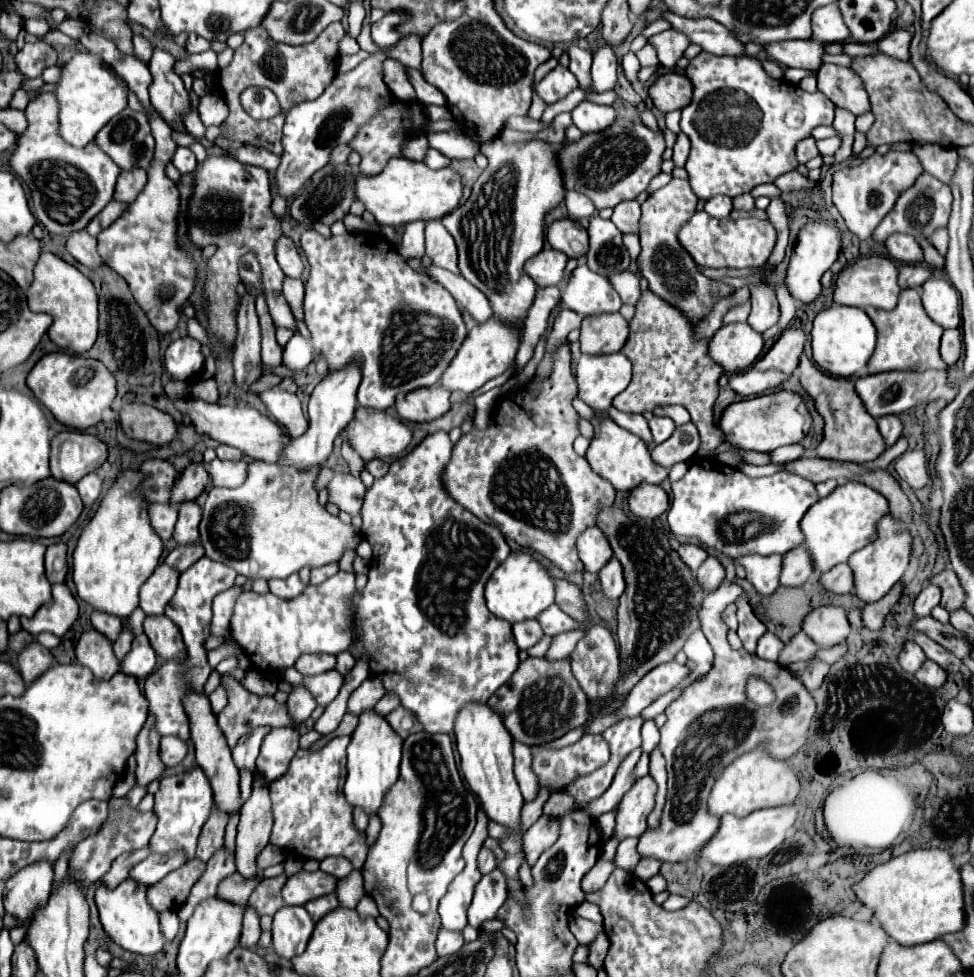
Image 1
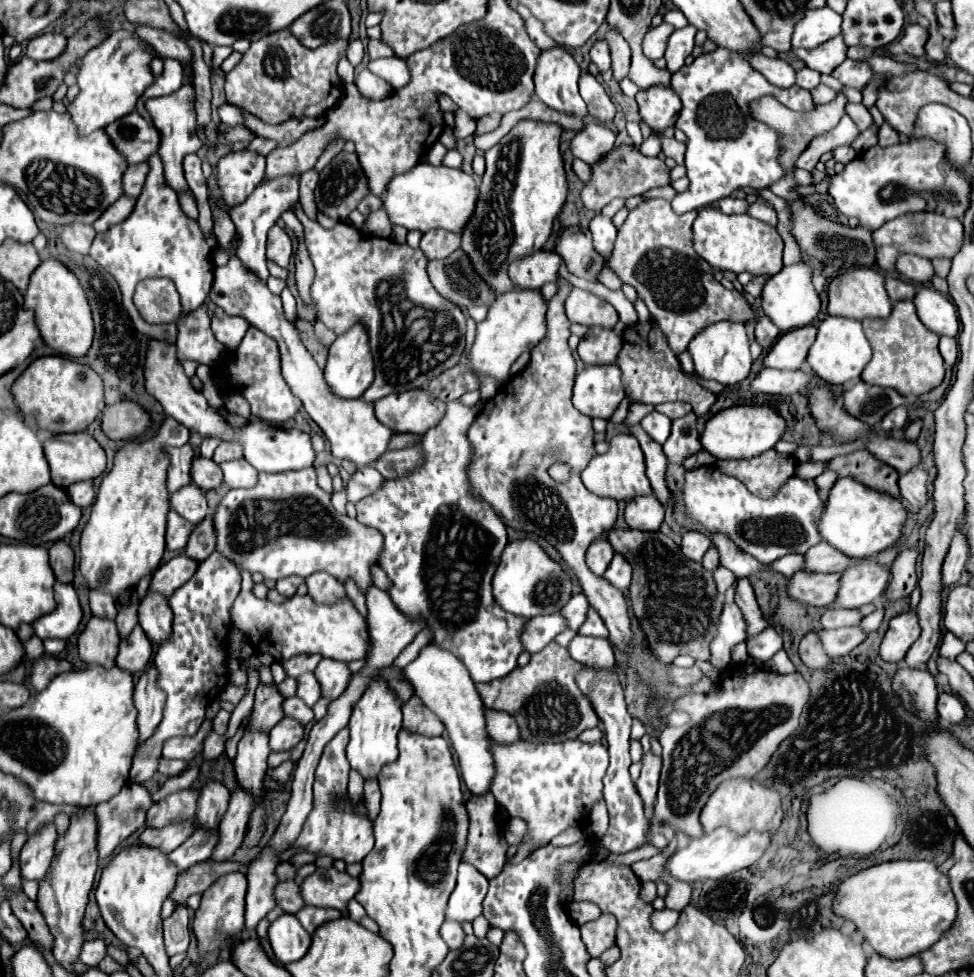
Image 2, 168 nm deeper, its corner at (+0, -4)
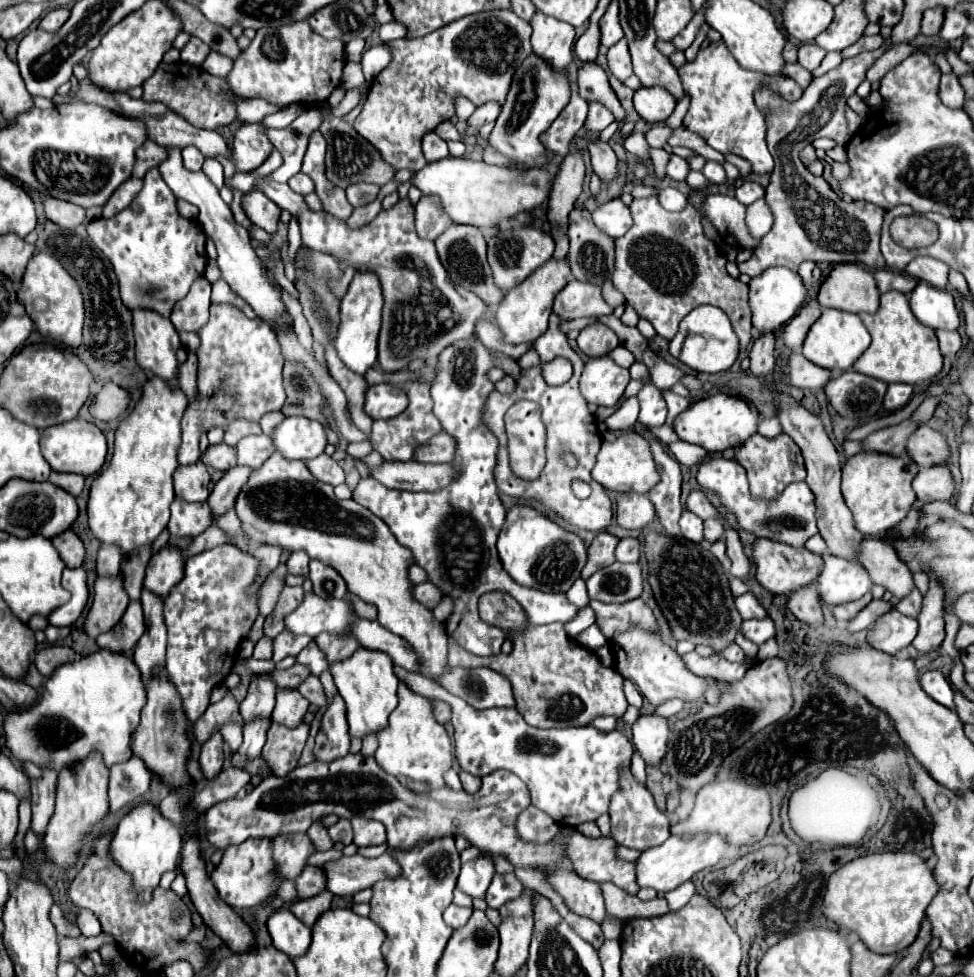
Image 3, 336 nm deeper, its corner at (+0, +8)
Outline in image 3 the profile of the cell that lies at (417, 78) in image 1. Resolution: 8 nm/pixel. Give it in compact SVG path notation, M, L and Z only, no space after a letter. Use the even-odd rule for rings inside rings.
M376 45L376 47L370 47L366 53L364 53L364 59L362 59L362 69L364 69L364 77L366 81L372 81L388 63L390 63L390 51L386 45Z

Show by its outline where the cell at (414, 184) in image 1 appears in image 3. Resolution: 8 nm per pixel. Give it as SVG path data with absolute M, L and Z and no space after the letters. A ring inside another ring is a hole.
M446 157L434 163L426 163L424 169L416 171L412 177L412 185L416 185L424 195L438 195L444 211L450 215L454 223L474 225L480 229L492 229L522 211L534 211L548 199L552 189L552 175L546 169L512 169L488 165L484 161L472 159L456 159Z

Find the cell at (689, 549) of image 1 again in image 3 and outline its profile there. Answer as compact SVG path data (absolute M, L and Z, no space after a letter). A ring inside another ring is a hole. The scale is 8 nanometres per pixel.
M684 511L680 517L682 535L694 543L702 541L702 519L698 515L692 515L690 511Z

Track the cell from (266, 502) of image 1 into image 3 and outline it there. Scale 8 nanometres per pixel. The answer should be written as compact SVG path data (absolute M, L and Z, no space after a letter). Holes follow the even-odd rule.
M276 451L260 469L252 471L244 491L238 495L236 513L246 537L290 551L304 549L310 559L320 559L334 567L344 577L350 593L376 605L378 623L414 647L426 677L434 679L448 669L444 623L436 621L432 611L412 597L414 583L408 575L408 567L414 565L412 551L400 545L386 523L368 509L354 499L338 499L332 485L314 479L302 461L288 461Z

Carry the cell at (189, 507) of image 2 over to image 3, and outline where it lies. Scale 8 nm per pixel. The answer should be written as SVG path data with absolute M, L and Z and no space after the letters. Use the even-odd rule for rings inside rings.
M196 461L192 465L180 465L174 471L174 491L176 497L196 503L196 501L206 501L210 491L208 491L210 475L208 469L202 461Z

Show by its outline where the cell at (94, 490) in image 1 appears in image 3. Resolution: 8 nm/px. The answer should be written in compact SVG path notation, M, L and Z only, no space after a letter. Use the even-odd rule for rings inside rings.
M52 471L48 481L52 481L54 485L58 485L60 489L68 491L74 497L78 497L82 493L82 487L84 487L84 477L76 475L76 473L56 473L56 471Z

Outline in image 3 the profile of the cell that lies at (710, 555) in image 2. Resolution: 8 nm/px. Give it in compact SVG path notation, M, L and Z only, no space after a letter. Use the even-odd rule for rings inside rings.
M716 517L716 519L706 519L704 521L704 539L714 543L716 539L722 539L724 537L724 527L722 527L722 519Z

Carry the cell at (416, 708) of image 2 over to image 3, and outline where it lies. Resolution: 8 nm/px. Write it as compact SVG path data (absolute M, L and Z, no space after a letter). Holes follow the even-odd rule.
M434 701L434 715L436 715L436 721L438 723L448 723L450 721L450 705L444 703L444 701Z

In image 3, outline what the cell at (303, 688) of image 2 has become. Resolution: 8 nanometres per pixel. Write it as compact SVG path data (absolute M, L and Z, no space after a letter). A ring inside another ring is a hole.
M310 641L308 647L304 647L304 649L300 651L300 655L296 657L296 661L298 661L298 663L304 663L306 667L310 667L310 671L312 671L314 675L320 675L322 671L328 669L326 655L324 655L324 651L316 645L316 641Z

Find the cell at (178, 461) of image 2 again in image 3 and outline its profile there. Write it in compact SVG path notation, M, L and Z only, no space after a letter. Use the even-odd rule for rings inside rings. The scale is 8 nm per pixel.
M212 303L210 319L200 331L198 355L198 395L188 403L182 417L182 445L178 451L178 463L188 465L200 459L198 441L204 431L212 427L228 429L236 419L260 421L264 413L280 411L286 393L282 387L282 353L274 331L266 321L248 319L238 307L228 303Z

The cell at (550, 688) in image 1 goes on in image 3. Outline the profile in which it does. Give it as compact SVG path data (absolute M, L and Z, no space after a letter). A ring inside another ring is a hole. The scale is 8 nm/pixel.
M502 591L482 595L478 609L486 623L506 631L506 637L512 641L512 653L478 657L448 637L448 663L454 667L490 667L506 675L512 681L516 711L520 711L532 727L590 725L600 715L622 717L626 713L628 703L622 693L624 677L616 669L604 667L594 651L578 645L564 631L564 625L530 625L522 605Z

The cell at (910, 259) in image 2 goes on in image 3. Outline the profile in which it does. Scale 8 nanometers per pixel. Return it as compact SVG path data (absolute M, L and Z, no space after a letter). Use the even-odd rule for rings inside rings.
M916 257L908 263L906 273L918 281L926 281L936 289L946 289L948 285L948 271L950 267L942 261L936 261L932 257Z

